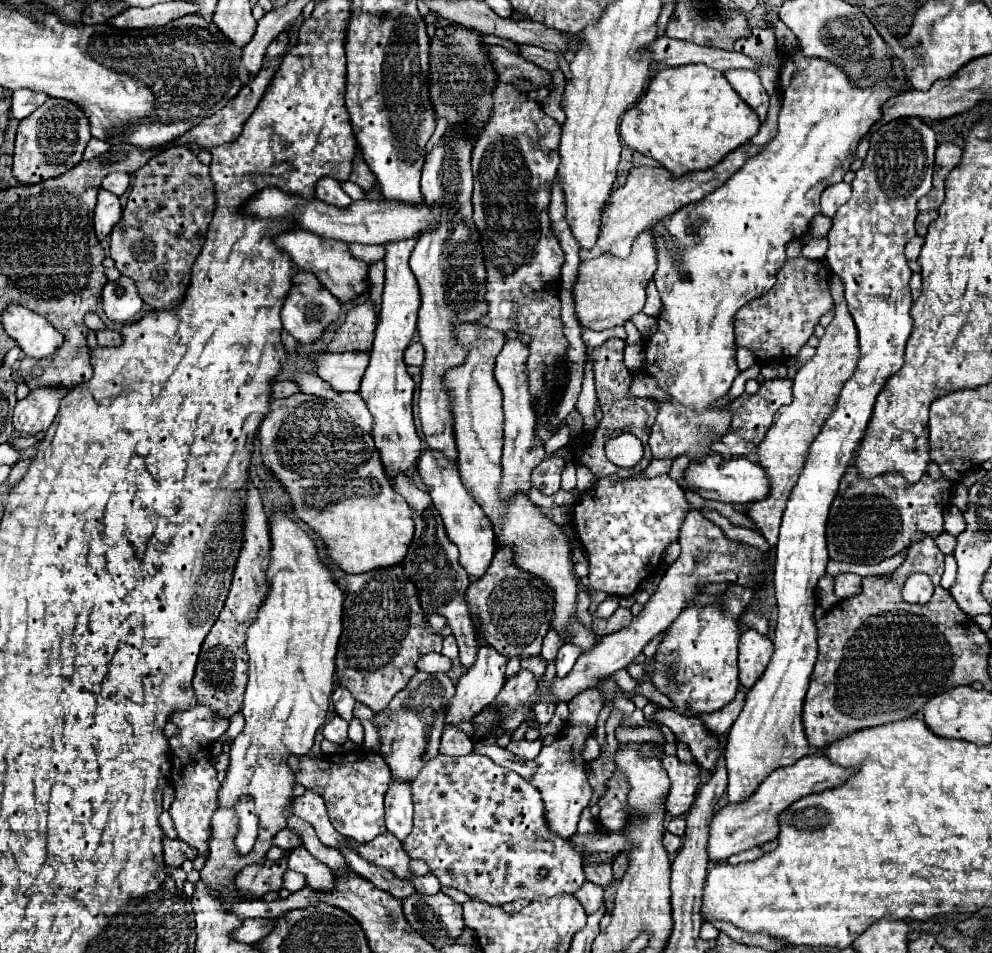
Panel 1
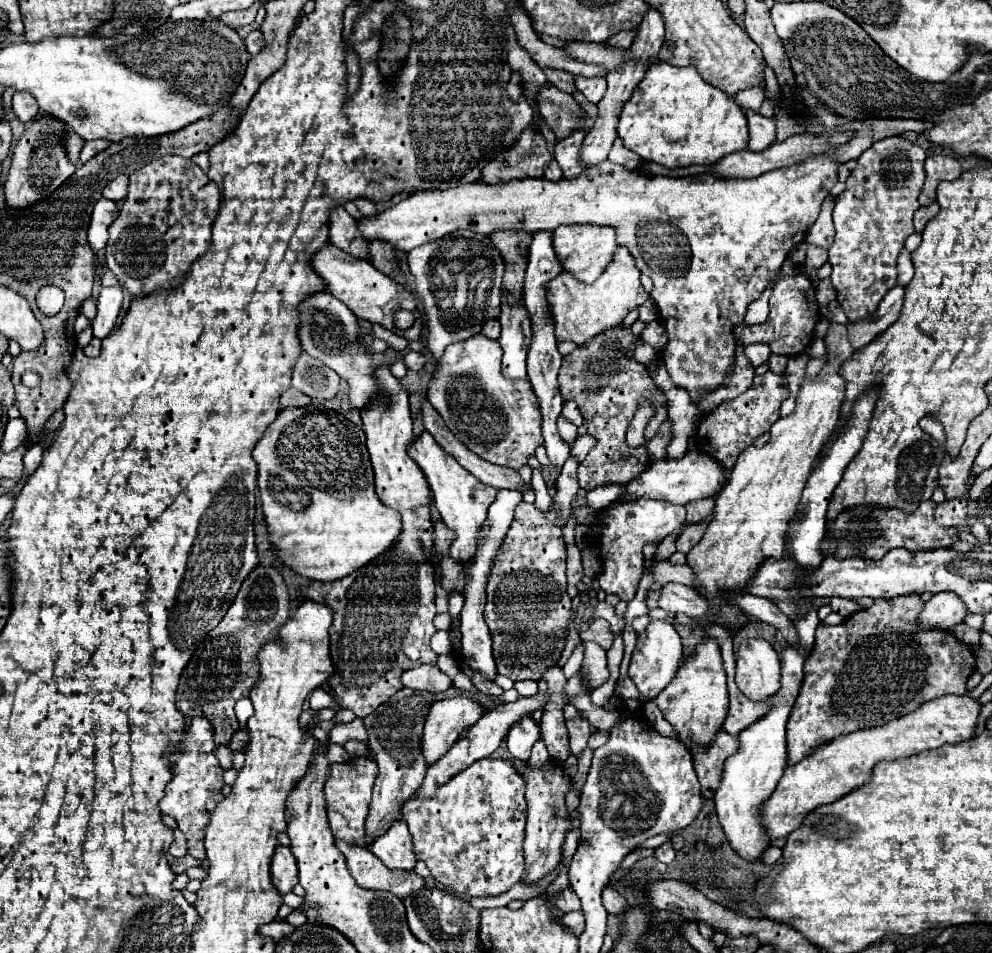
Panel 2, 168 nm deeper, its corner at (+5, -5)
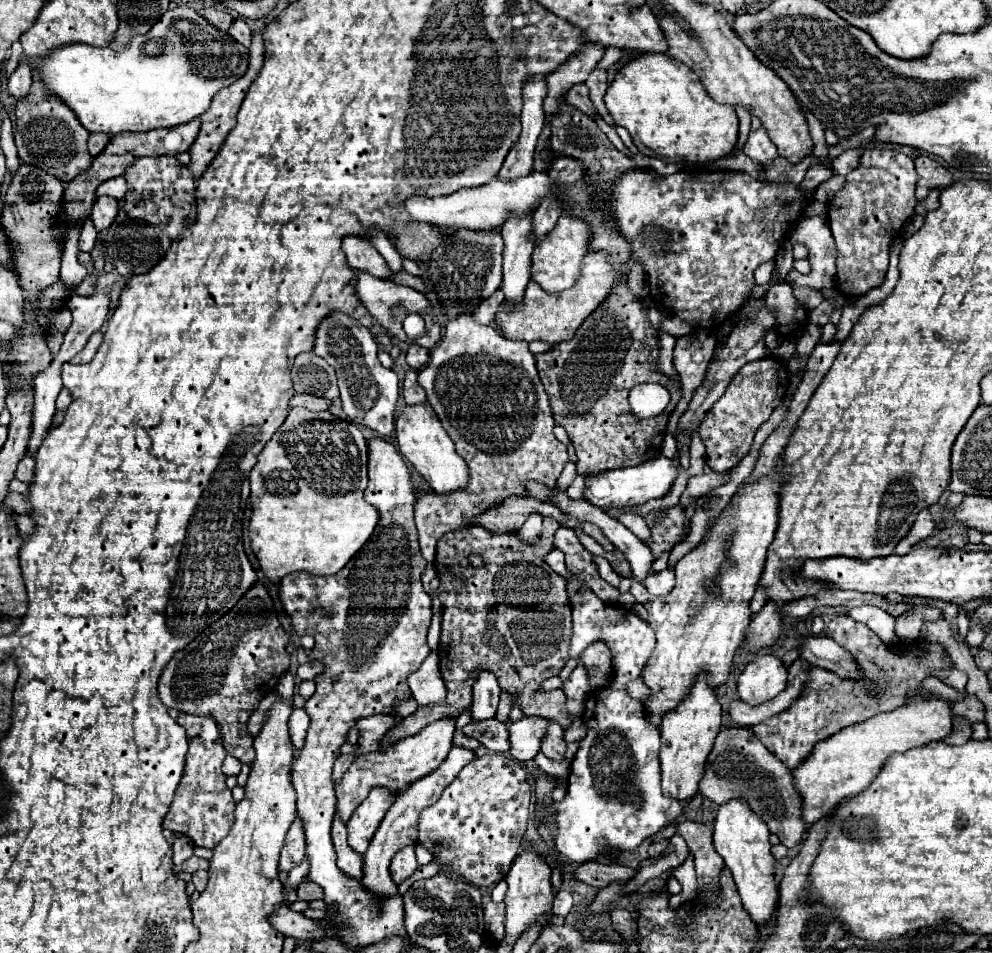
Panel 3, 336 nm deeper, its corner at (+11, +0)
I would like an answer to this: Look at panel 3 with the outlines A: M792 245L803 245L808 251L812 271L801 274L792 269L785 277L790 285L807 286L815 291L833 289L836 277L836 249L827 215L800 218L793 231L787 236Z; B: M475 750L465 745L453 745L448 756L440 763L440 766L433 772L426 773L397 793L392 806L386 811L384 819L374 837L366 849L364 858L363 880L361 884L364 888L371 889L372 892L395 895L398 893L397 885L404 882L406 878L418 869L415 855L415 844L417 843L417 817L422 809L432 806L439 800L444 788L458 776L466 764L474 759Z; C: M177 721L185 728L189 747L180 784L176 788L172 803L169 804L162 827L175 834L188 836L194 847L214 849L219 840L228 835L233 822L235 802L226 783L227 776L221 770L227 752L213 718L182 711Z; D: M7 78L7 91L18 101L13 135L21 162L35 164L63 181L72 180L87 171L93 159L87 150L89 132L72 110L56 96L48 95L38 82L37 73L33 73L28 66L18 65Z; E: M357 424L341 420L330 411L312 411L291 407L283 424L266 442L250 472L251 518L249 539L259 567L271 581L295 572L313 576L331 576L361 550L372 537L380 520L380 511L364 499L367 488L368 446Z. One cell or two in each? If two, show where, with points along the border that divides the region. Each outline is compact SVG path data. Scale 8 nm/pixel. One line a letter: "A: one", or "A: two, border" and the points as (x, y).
A: one
B: two, border (414, 845), (412, 843), (403, 845), (391, 857), (388, 871), (396, 885)
C: one
D: two, border (33, 73), (30, 90), (24, 97), (17, 100)
E: one

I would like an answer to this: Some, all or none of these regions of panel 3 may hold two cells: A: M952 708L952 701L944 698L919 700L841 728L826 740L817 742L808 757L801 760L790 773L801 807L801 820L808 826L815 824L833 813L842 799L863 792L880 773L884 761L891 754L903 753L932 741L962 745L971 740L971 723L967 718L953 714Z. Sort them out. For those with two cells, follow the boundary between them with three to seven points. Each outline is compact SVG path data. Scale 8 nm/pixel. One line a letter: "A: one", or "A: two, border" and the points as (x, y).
A: two, border (954, 714), (952, 717), (952, 729), (943, 740)

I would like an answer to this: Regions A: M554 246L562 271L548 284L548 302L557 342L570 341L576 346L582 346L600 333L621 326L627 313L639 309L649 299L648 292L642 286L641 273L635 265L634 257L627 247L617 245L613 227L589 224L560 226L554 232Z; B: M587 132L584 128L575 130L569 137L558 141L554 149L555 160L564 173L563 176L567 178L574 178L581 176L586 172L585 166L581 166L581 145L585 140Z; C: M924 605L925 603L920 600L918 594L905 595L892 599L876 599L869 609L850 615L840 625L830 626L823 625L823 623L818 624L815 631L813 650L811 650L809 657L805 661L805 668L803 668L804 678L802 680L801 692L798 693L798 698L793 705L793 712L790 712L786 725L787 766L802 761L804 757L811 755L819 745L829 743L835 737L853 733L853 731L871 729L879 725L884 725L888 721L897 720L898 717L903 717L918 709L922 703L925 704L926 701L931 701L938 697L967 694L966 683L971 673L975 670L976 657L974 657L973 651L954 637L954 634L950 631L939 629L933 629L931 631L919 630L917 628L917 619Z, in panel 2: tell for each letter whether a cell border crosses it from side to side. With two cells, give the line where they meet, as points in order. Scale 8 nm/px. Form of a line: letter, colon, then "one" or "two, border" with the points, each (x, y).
A: two, border (618, 245), (601, 275), (590, 283), (581, 282), (569, 272), (562, 270)
B: one
C: one

